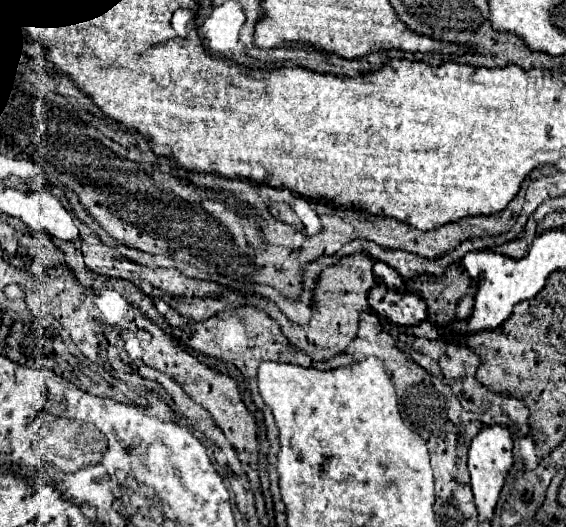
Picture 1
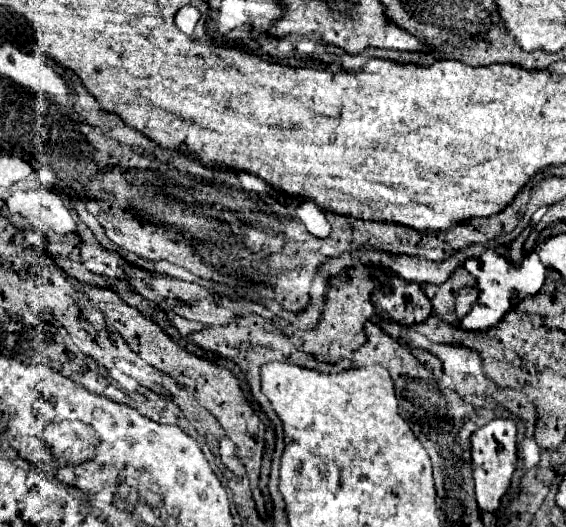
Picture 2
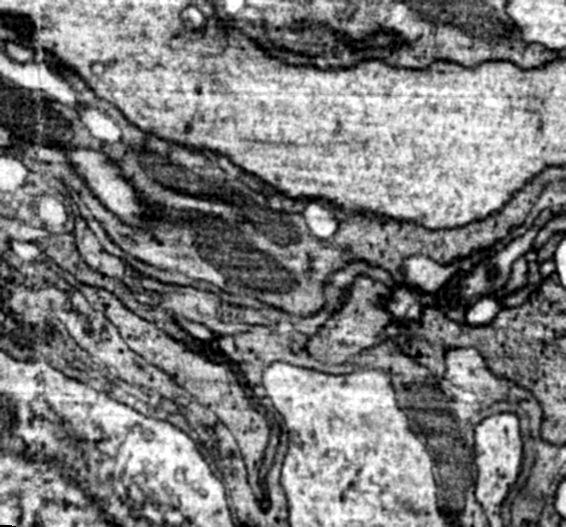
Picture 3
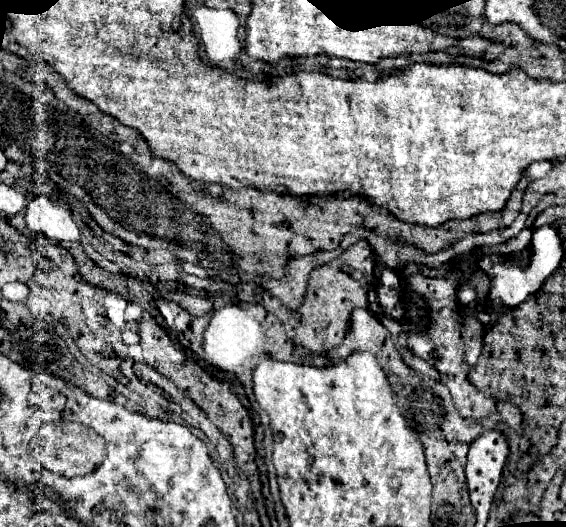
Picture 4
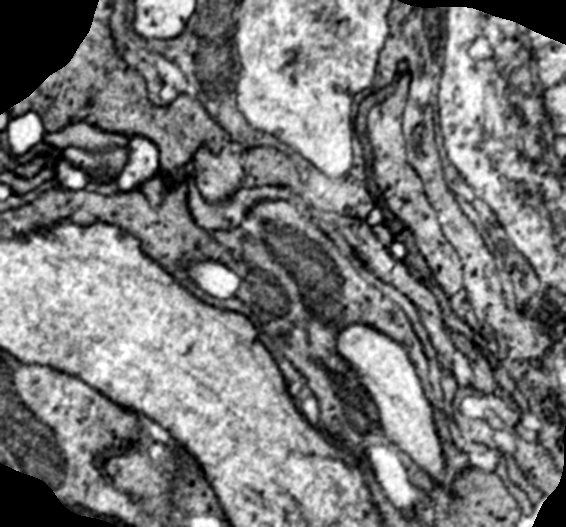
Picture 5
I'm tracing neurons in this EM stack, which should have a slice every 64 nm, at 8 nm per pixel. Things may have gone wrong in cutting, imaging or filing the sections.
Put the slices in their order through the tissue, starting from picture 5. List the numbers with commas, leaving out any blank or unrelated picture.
5, 3, 2, 1, 4

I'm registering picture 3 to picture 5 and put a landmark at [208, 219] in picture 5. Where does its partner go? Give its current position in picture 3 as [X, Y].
[370, 271]

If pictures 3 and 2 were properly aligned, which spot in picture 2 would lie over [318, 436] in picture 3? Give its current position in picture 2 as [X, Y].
[318, 436]

